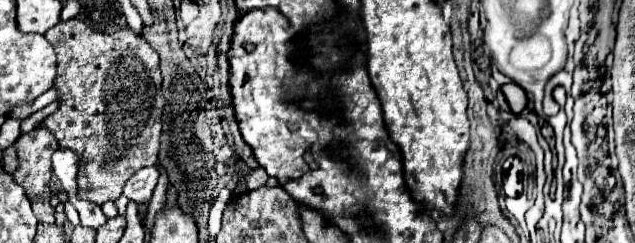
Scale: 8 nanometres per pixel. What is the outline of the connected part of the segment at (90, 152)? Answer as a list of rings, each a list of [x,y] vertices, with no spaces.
[[[78,18],[60,21],[44,36],[54,46],[54,52],[58,56],[58,74],[54,86],[58,88],[58,96],[62,98],[60,108],[44,120],[44,126],[54,132],[60,148],[72,148],[78,154],[78,188],[86,192],[80,196],[94,204],[116,200],[122,194],[124,182],[136,170],[154,166],[158,162],[162,128],[160,116],[164,110],[158,54],[142,36],[134,34],[130,28],[122,28],[120,32],[108,36],[86,28],[86,24]]]

